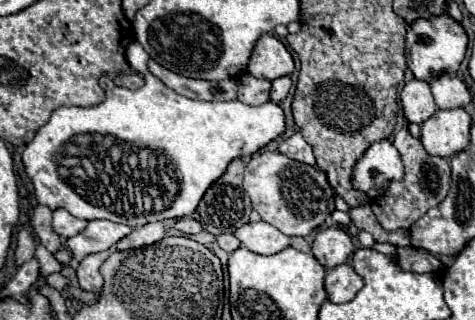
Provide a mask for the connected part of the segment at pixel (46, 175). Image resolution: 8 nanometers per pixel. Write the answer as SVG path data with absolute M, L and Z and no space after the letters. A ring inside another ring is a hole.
M134 41L130 47L126 48L126 59L132 69L144 75L145 83L142 89L136 89L136 91L130 91L130 89L110 89L110 91L106 91L108 97L100 105L94 105L94 107L58 107L58 109L54 109L50 121L44 127L38 129L36 137L22 151L22 163L24 163L26 175L30 175L30 179L34 183L36 201L40 205L46 205L46 207L78 207L78 219L86 219L86 221L108 219L108 221L116 221L116 223L122 223L122 225L128 225L128 227L140 227L140 225L146 225L150 221L160 221L160 219L190 217L196 211L196 207L198 207L202 195L206 193L206 189L226 171L226 167L228 167L228 163L232 159L256 153L260 147L264 147L266 143L274 141L276 137L280 137L284 133L284 129L286 129L284 113L272 101L262 103L258 107L250 107L250 105L244 105L240 101L194 101L194 99L178 95L176 91L166 87L158 77L154 77L148 71L147 63L150 56L144 51L143 47L140 47L138 41ZM66 175L84 175L84 197L80 197L72 189L72 185L70 185Z

